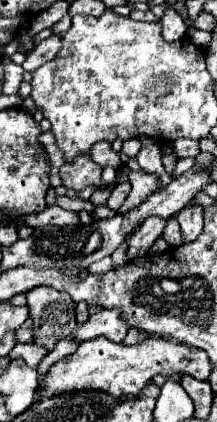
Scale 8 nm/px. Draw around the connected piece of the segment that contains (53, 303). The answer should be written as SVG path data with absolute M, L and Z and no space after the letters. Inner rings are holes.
M47 285L27 291L27 309L33 319L33 341L49 351L77 325L75 301Z

